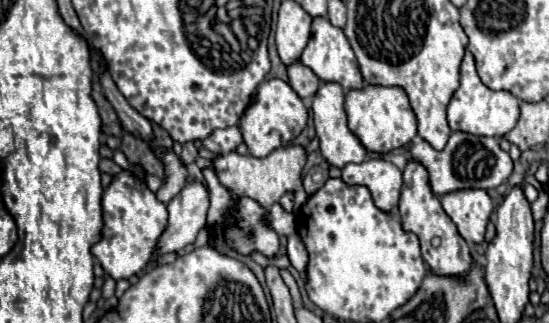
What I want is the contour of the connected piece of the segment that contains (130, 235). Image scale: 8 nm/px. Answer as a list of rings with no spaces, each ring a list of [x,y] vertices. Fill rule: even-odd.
[[[122,170],[112,178],[110,186],[102,194],[102,222],[100,240],[92,246],[92,254],[100,260],[106,274],[120,280],[134,276],[150,262],[156,240],[168,224],[168,212],[144,178],[138,178],[130,170]]]

